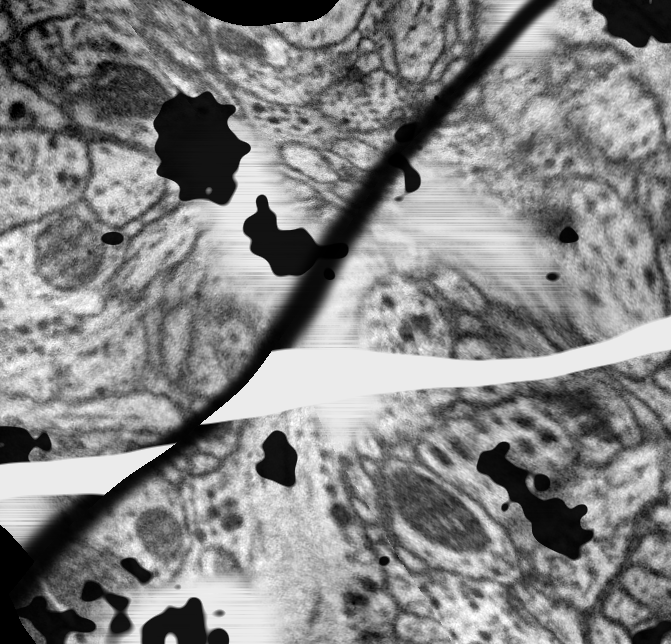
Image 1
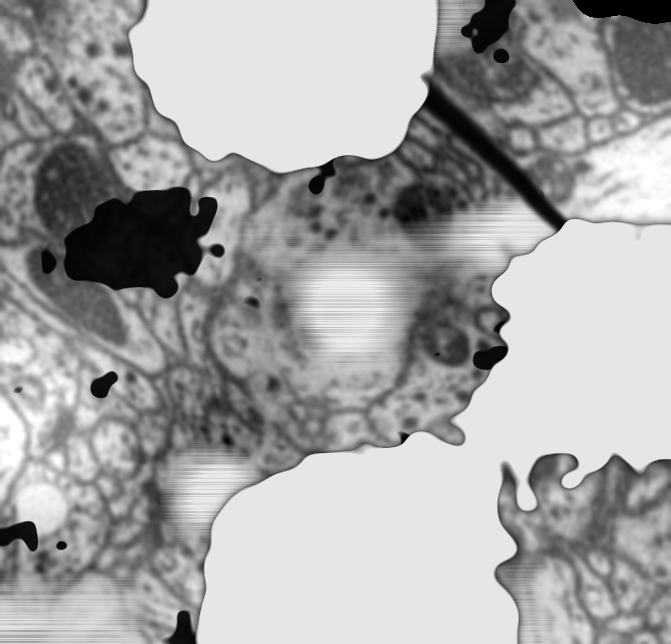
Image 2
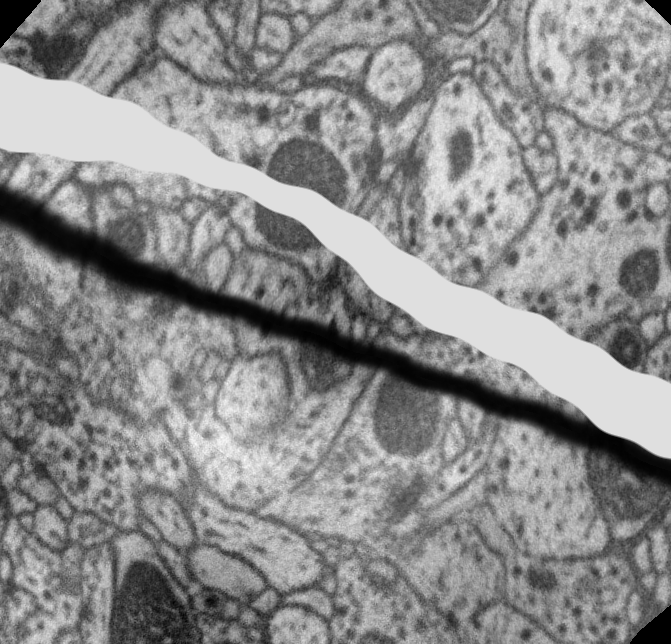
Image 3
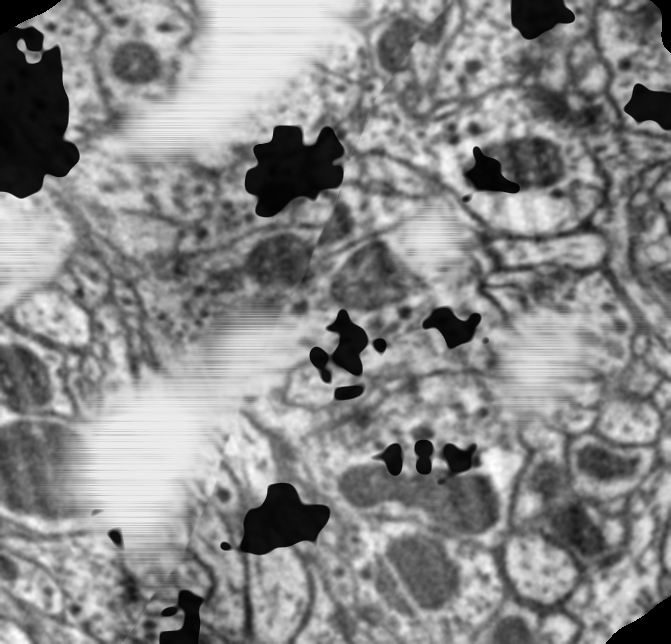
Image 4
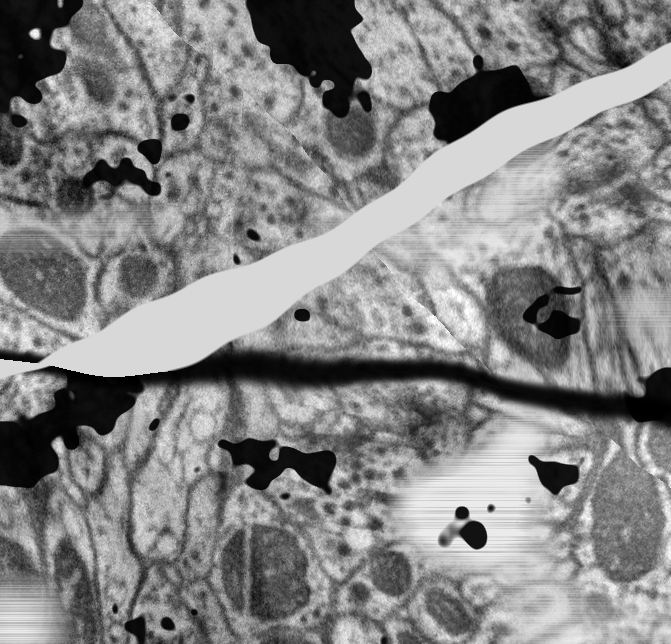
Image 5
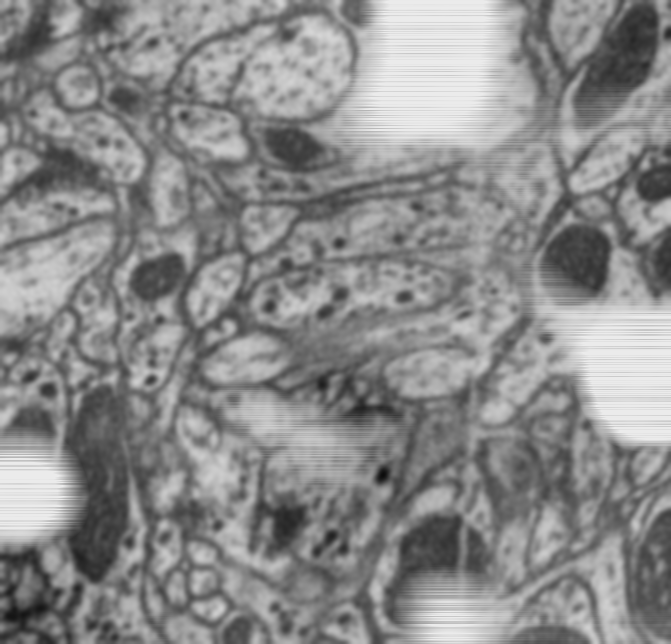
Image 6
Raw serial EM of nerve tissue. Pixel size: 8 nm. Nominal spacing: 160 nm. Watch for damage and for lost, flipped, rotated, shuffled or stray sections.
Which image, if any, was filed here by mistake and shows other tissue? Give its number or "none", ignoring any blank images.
none

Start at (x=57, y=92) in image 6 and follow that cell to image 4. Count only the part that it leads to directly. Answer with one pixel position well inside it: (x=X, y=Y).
(x=430, y=3)

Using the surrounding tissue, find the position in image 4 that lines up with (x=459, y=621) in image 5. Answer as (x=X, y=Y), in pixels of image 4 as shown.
(x=633, y=472)

